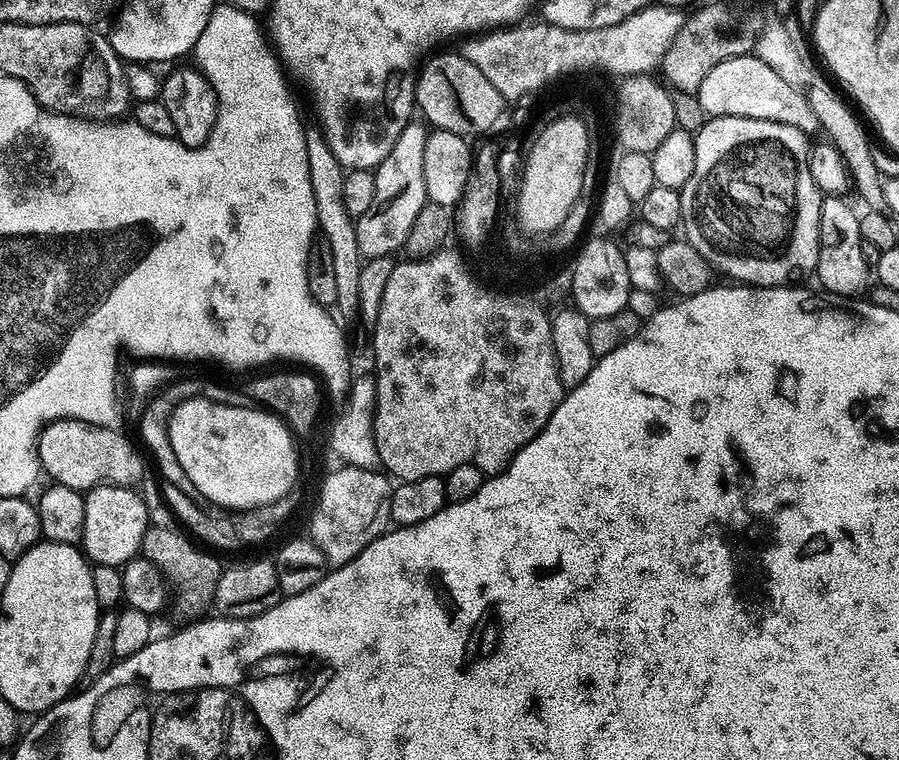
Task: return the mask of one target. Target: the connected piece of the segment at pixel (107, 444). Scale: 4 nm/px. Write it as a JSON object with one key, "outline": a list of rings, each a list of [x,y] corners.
{"outline":[[[55,420],[40,432],[40,441],[36,444],[36,452],[40,456],[40,466],[49,481],[70,486],[83,493],[95,488],[97,484],[119,484],[121,486],[136,486],[145,479],[144,460],[140,452],[116,428],[103,428],[87,424],[81,420]]]}

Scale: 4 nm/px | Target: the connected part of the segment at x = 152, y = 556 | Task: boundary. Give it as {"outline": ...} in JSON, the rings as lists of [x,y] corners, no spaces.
{"outline":[[[151,525],[144,535],[141,549],[147,559],[160,567],[161,573],[170,584],[180,584],[180,588],[172,592],[174,606],[186,620],[196,620],[205,615],[204,610],[207,607],[211,607],[219,578],[216,575],[216,566],[221,561],[213,553],[199,548],[189,537],[186,538],[176,533],[173,527]]]}

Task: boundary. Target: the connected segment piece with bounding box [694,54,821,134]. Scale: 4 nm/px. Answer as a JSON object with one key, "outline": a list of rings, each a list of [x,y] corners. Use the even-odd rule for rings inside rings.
{"outline":[[[755,54],[735,56],[726,62],[718,62],[718,66],[714,66],[710,74],[706,74],[702,86],[694,95],[708,118],[714,116],[758,118],[794,125],[806,134],[821,131],[807,95],[790,86],[777,71],[766,62],[762,62]]]}

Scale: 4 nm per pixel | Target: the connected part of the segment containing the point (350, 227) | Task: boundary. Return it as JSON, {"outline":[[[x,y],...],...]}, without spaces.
{"outline":[[[308,130],[304,133],[306,142],[306,158],[310,166],[310,186],[314,190],[314,206],[316,207],[316,223],[319,235],[330,242],[330,250],[334,250],[334,278],[338,285],[338,298],[335,302],[337,309],[355,313],[360,307],[358,298],[358,274],[362,274],[364,265],[358,250],[356,237],[356,221],[353,216],[346,214],[346,206],[342,206],[342,182],[346,169],[334,158],[328,143],[319,131]]]}

